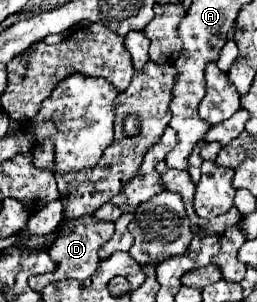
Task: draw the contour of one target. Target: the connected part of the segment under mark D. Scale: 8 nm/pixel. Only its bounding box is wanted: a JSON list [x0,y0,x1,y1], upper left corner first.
[48,215,114,283]

